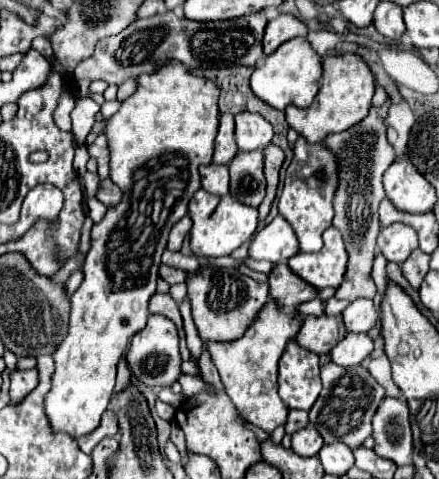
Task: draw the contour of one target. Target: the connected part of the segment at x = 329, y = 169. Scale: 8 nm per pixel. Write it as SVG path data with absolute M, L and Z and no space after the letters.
M299 138L295 148L293 162L287 168L285 188L279 198L279 214L291 222L301 252L319 252L323 246L321 234L331 226L333 220L333 196L339 186L339 166L337 156L325 144L309 144L305 138Z

